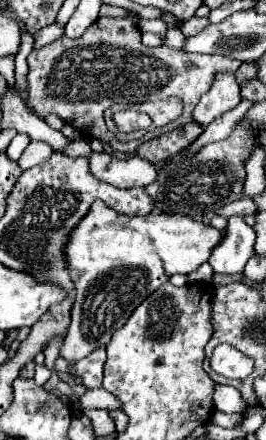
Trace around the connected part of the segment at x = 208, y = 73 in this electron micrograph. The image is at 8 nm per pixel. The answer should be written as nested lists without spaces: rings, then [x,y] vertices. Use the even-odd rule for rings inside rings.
[[[99,16],[89,30],[77,38],[77,40],[69,40],[67,36],[57,38],[55,42],[47,44],[41,50],[33,50],[27,56],[29,62],[29,74],[27,74],[27,82],[29,82],[29,104],[35,108],[39,118],[45,118],[47,114],[55,112],[59,118],[63,118],[67,124],[75,126],[77,130],[81,130],[83,134],[91,134],[97,136],[101,142],[109,142],[113,150],[136,150],[144,141],[169,132],[185,122],[191,122],[193,118],[193,110],[199,102],[199,98],[209,90],[213,78],[217,72],[235,72],[241,62],[237,62],[235,58],[225,58],[225,56],[207,56],[207,54],[191,54],[185,50],[173,50],[165,44],[157,46],[157,48],[147,48],[141,44],[141,32],[135,24],[123,20],[123,18],[109,18],[109,16]],[[165,98],[179,98],[183,102],[183,112],[181,116],[152,132],[147,132],[143,137],[121,142],[115,138],[115,134],[111,134],[105,126],[105,118],[103,112],[107,108],[111,108],[113,104],[141,104],[141,102],[153,102],[153,100],[165,100]]]

